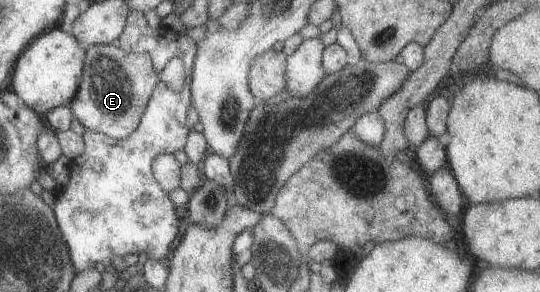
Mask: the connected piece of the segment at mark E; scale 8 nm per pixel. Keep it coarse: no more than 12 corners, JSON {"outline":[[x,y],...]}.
{"outline":[[86,48],[69,108],[86,130],[122,140],[158,81],[147,53]]}

